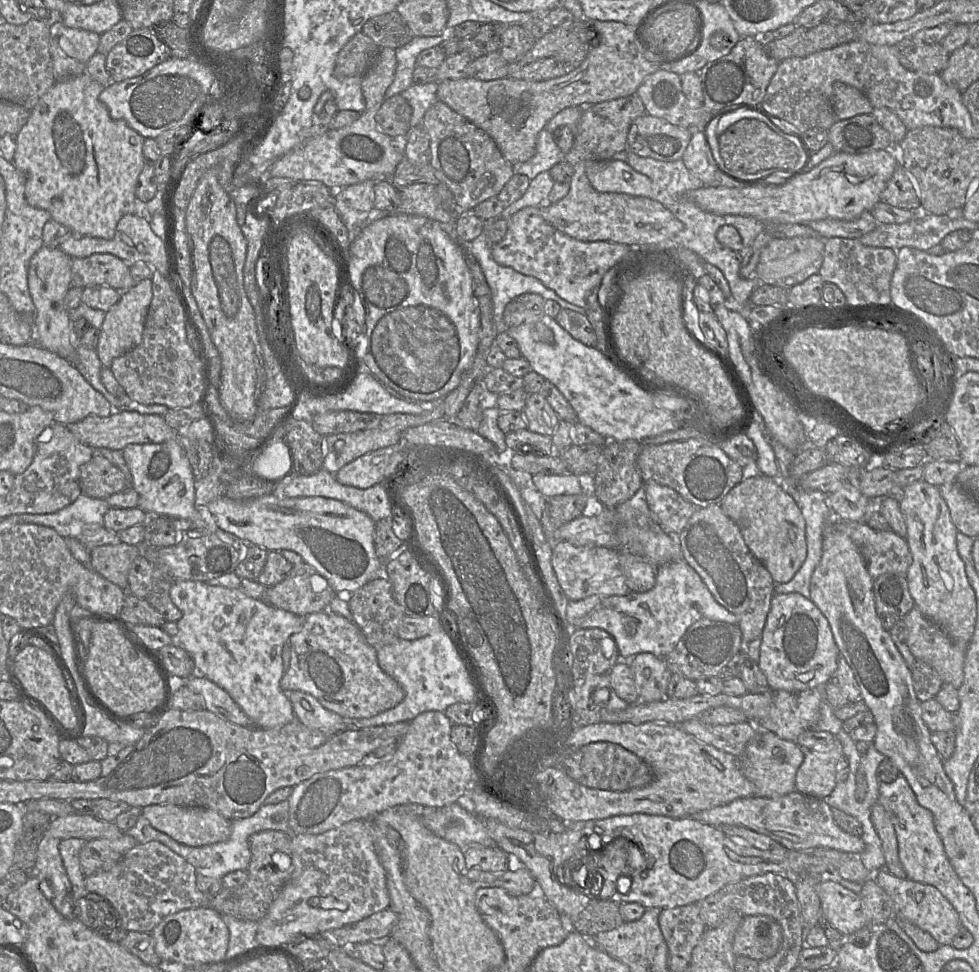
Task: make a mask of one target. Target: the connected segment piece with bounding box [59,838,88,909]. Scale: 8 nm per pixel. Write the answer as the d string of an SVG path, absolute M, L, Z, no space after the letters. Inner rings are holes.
M79 838L63 839L59 843L60 856L72 887L73 909L76 900L88 893L79 860L80 851L86 843L87 841Z

